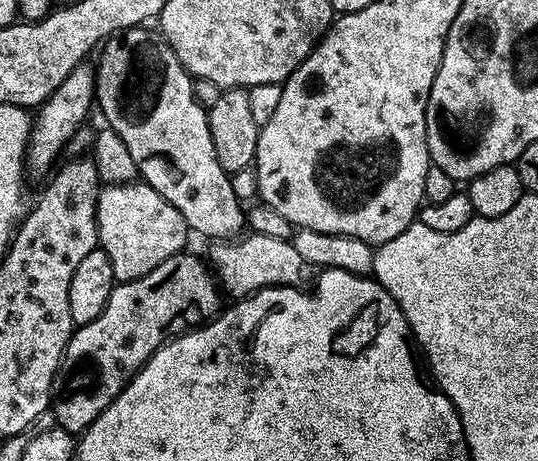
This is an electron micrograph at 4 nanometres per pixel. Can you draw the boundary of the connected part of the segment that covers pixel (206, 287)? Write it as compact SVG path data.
M183 250L178 255L160 262L154 270L138 280L115 283L108 298L108 306L104 306L100 318L92 318L92 322L75 327L66 344L66 355L62 357L60 365L60 391L52 404L59 428L71 434L85 432L86 427L123 392L126 383L139 372L147 358L161 344L213 320L218 315L223 307L220 285L207 261L203 257L201 260L198 256L189 256L188 253L189 251Z

